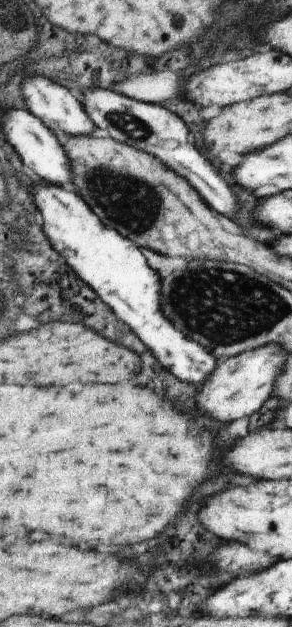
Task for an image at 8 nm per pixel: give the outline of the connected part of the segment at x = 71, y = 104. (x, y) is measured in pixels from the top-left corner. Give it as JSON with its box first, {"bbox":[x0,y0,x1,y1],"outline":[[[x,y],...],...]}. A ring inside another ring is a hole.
{"bbox":[21,76,96,138],"outline":[[[23,76],[21,80],[21,98],[28,111],[38,118],[51,132],[60,138],[66,136],[91,136],[96,126],[85,114],[80,101],[69,92],[61,88],[61,84],[53,84],[53,80],[45,80],[45,76]]]}

